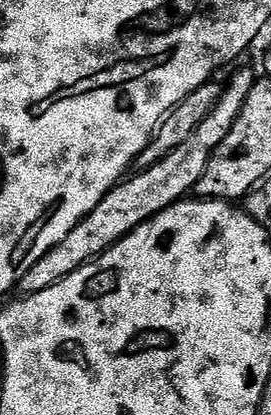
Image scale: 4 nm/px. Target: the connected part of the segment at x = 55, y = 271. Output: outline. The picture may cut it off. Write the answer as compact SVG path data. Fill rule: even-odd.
M233 71L230 82L223 89L220 100L214 111L194 130L194 134L186 142L178 145L173 152L162 157L154 166L143 169L133 180L125 179L116 185L111 192L108 192L94 206L94 210L89 216L78 222L58 246L51 248L42 258L32 260L29 268L23 269L18 280L18 288L24 296L33 296L50 286L54 286L59 280L65 280L70 274L74 274L83 264L89 264L97 256L113 248L120 239L128 236L139 224L144 224L152 217L158 215L162 210L166 210L172 204L185 199L195 189L197 182L202 178L202 174L208 165L208 159L212 156L212 151L230 134L246 98L250 94L251 88L248 86L248 76L239 76L237 71Z

